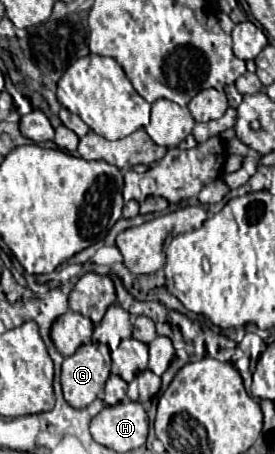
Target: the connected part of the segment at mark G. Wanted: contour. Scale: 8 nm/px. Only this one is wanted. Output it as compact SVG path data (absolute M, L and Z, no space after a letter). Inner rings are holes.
M86 343L62 363L62 391L72 407L88 407L110 376L110 349L105 344Z

